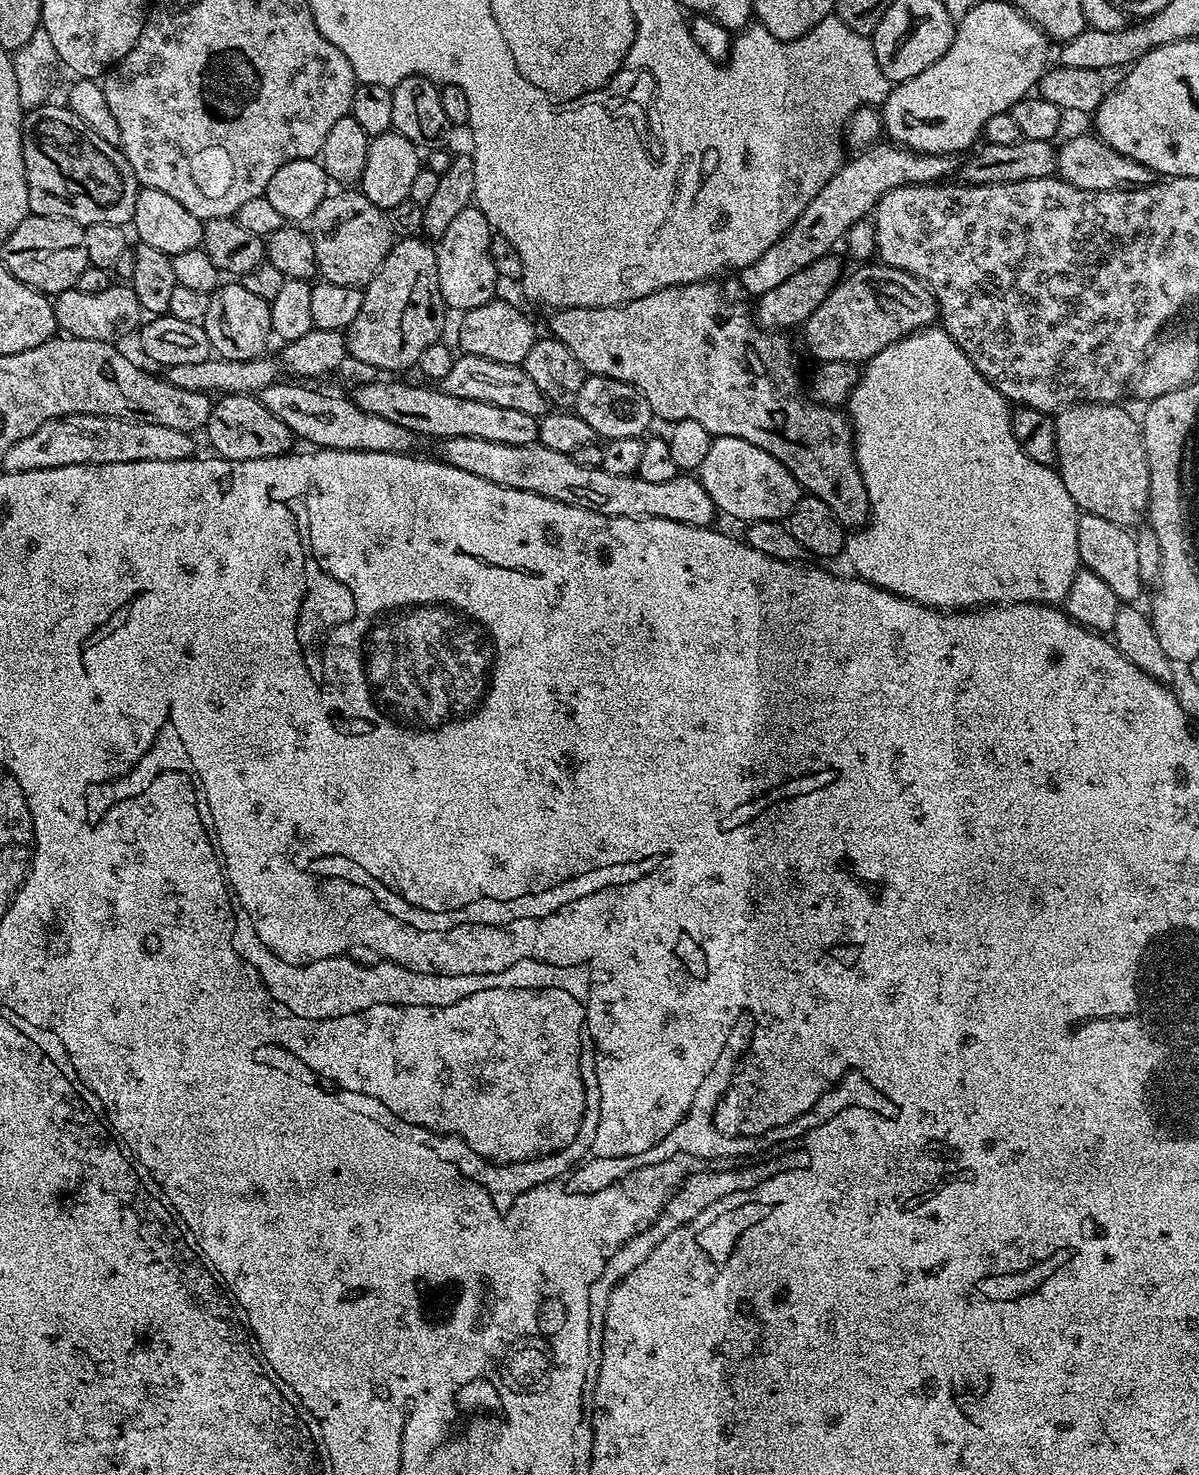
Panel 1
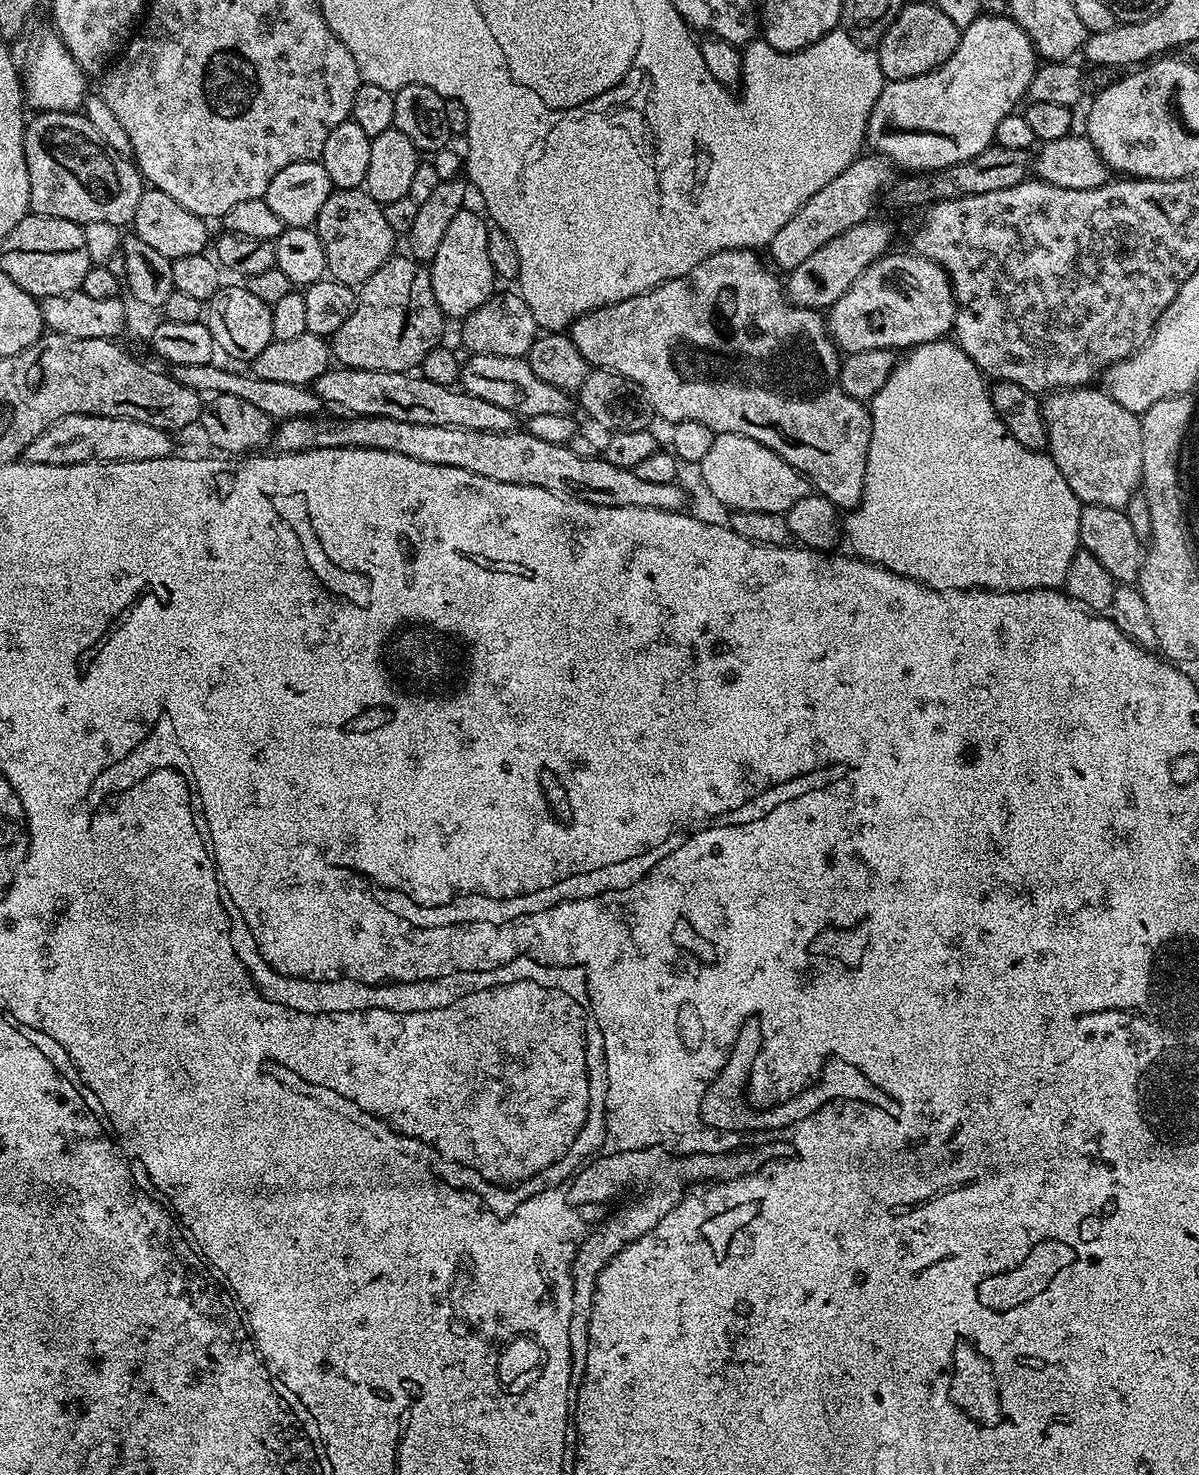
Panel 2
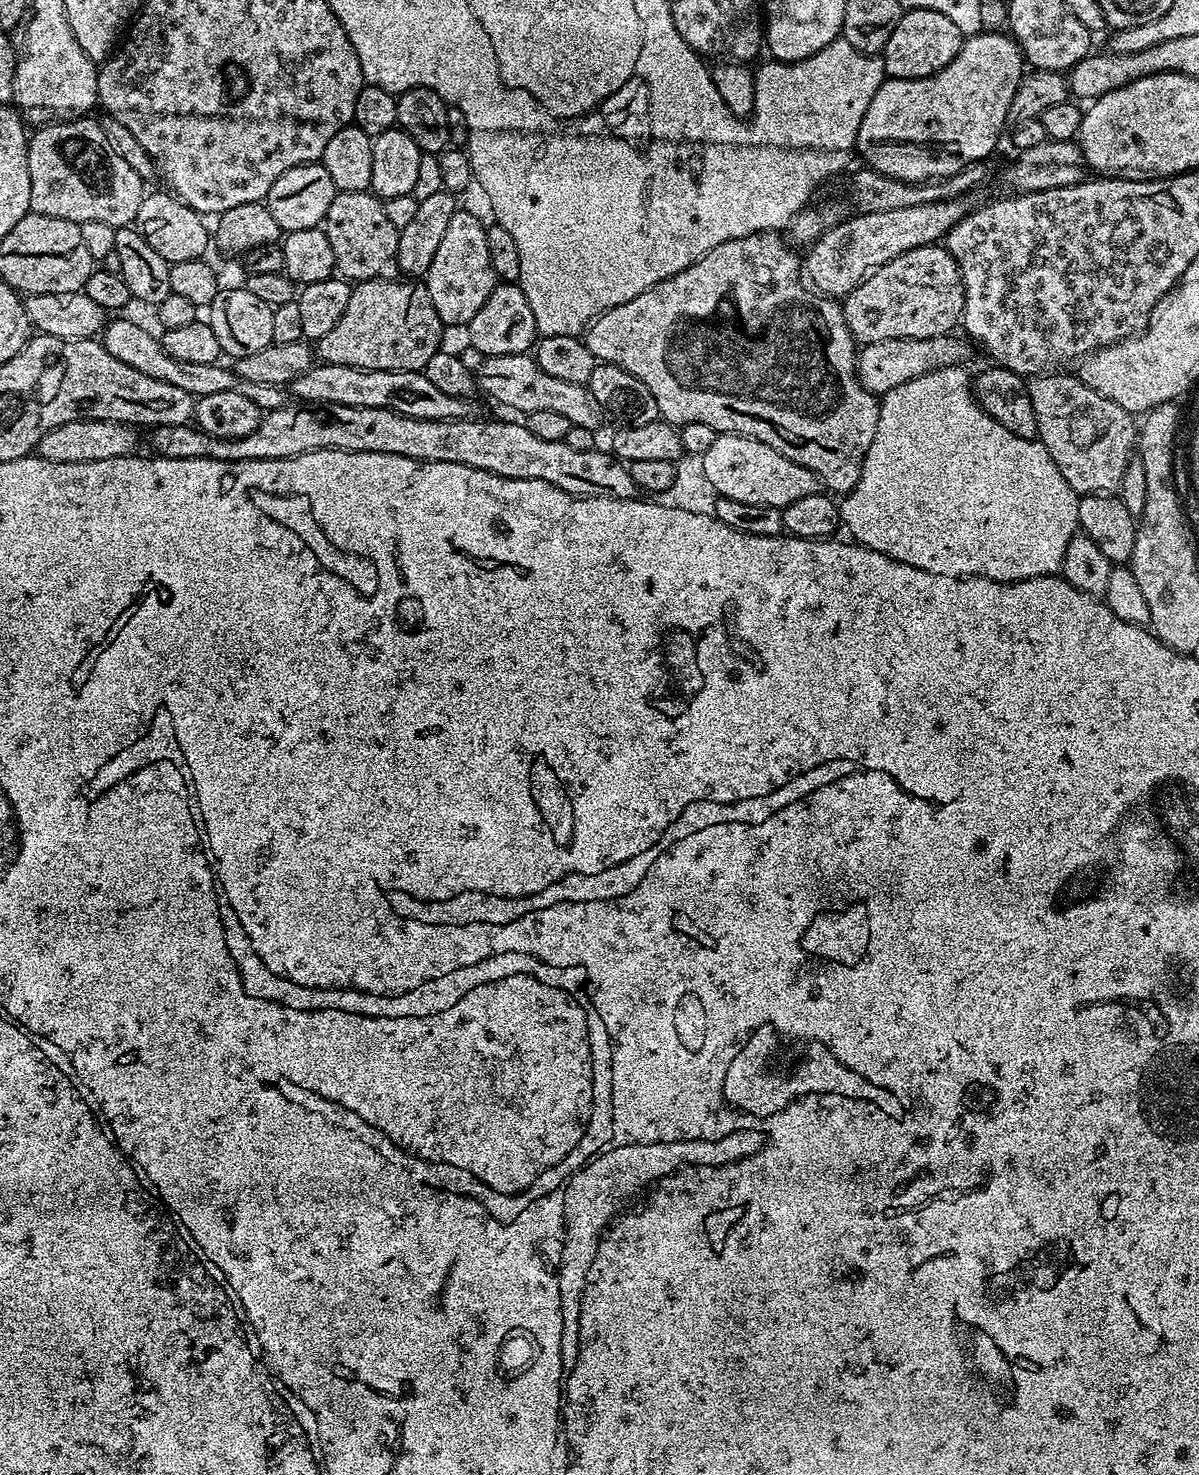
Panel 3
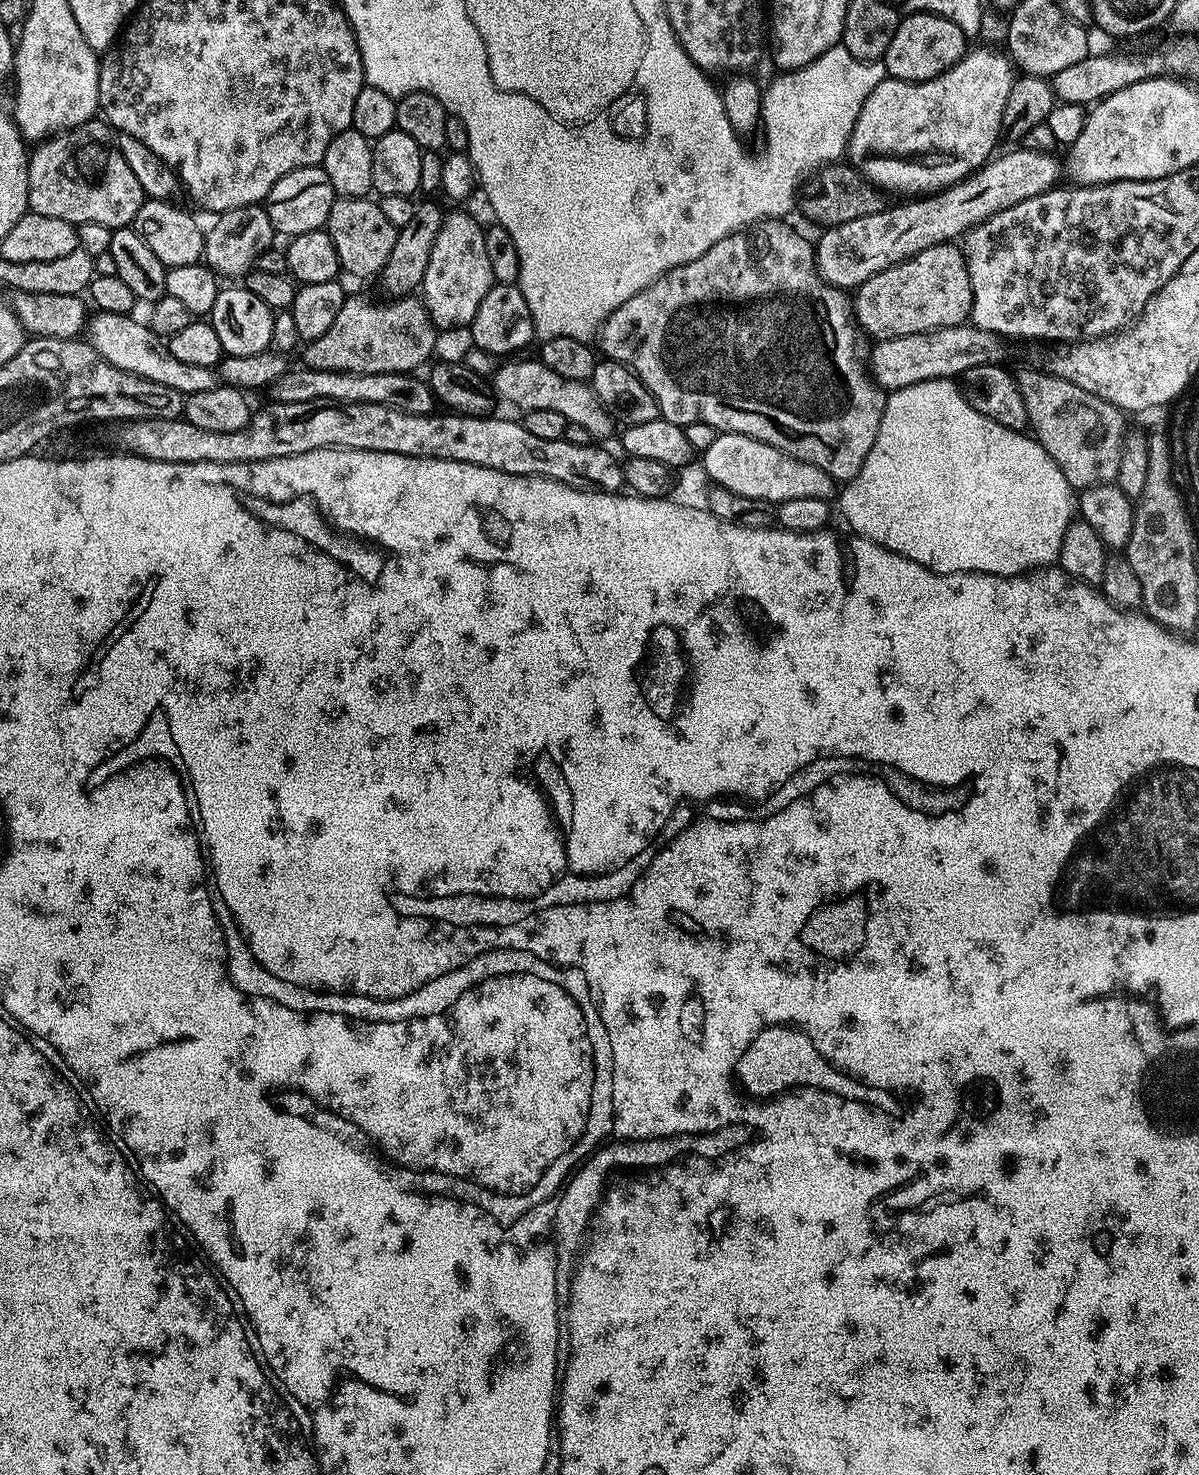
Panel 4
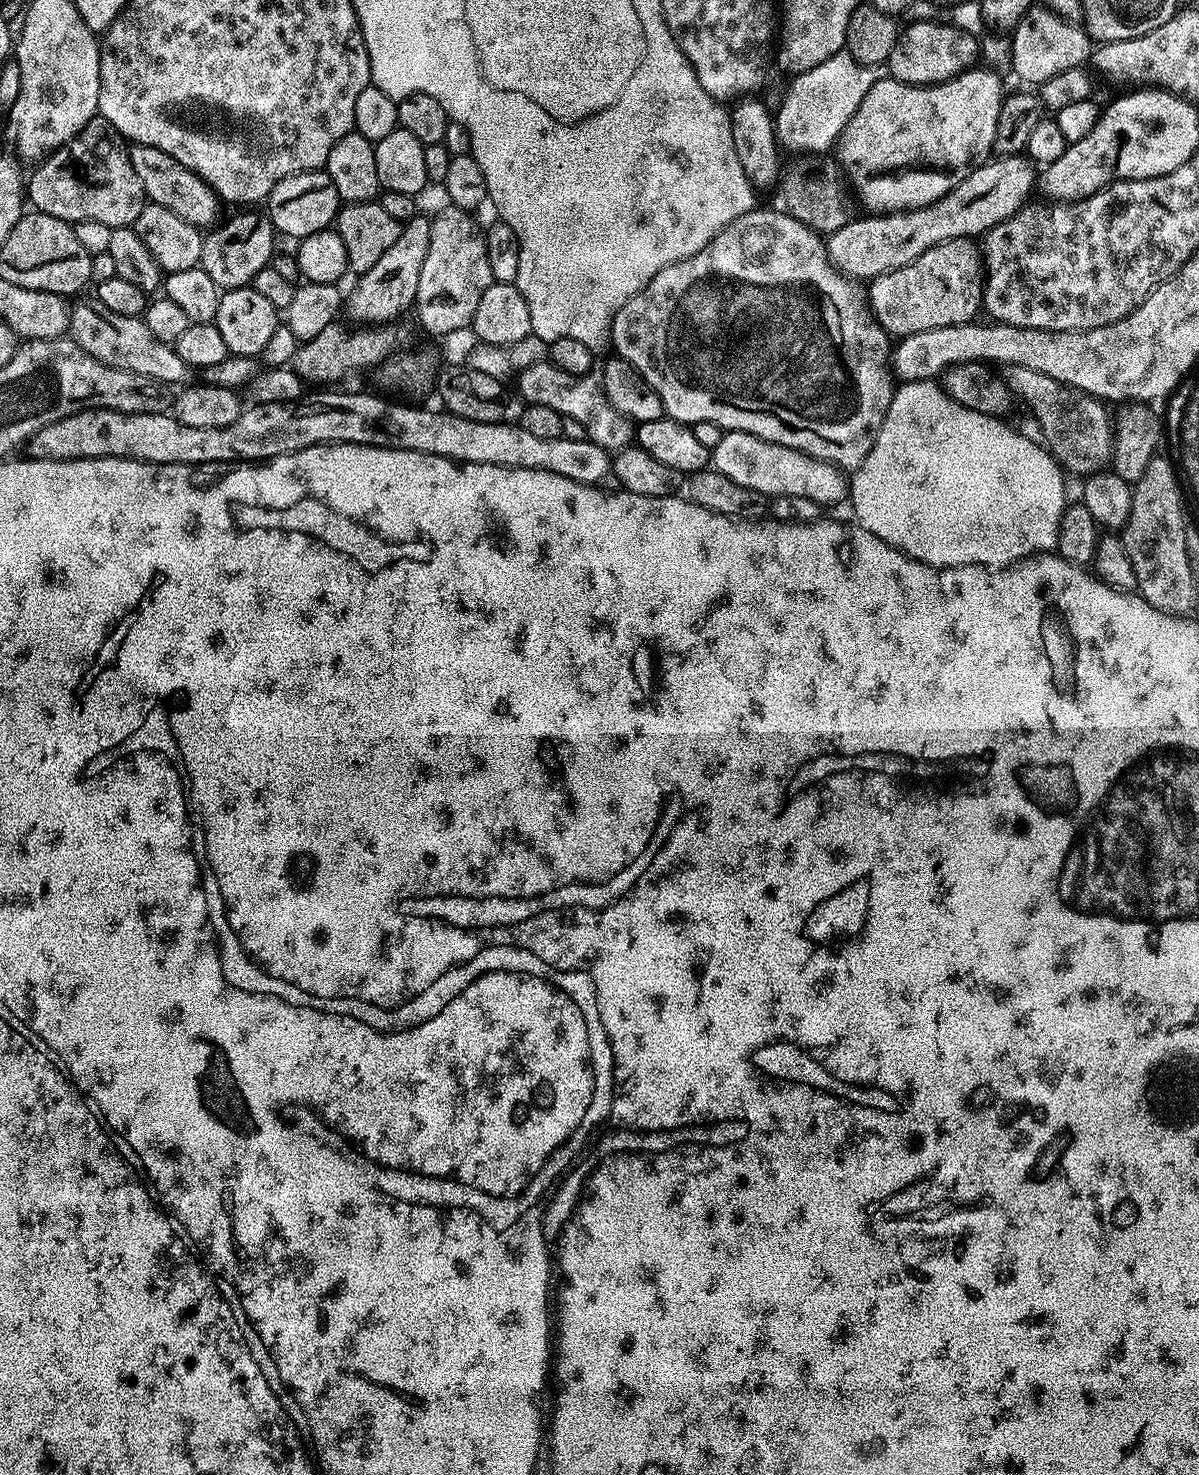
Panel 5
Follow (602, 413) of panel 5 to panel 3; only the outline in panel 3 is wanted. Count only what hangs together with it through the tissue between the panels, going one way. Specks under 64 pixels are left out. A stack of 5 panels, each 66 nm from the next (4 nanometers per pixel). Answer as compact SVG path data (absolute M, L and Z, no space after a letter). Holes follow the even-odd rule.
M522 352L513 356L486 356L478 373L478 388L492 400L513 408L519 414L527 414L534 410L554 410L578 427L599 429L602 413L587 387L574 382L565 382L562 378L554 378L538 366L538 362Z

